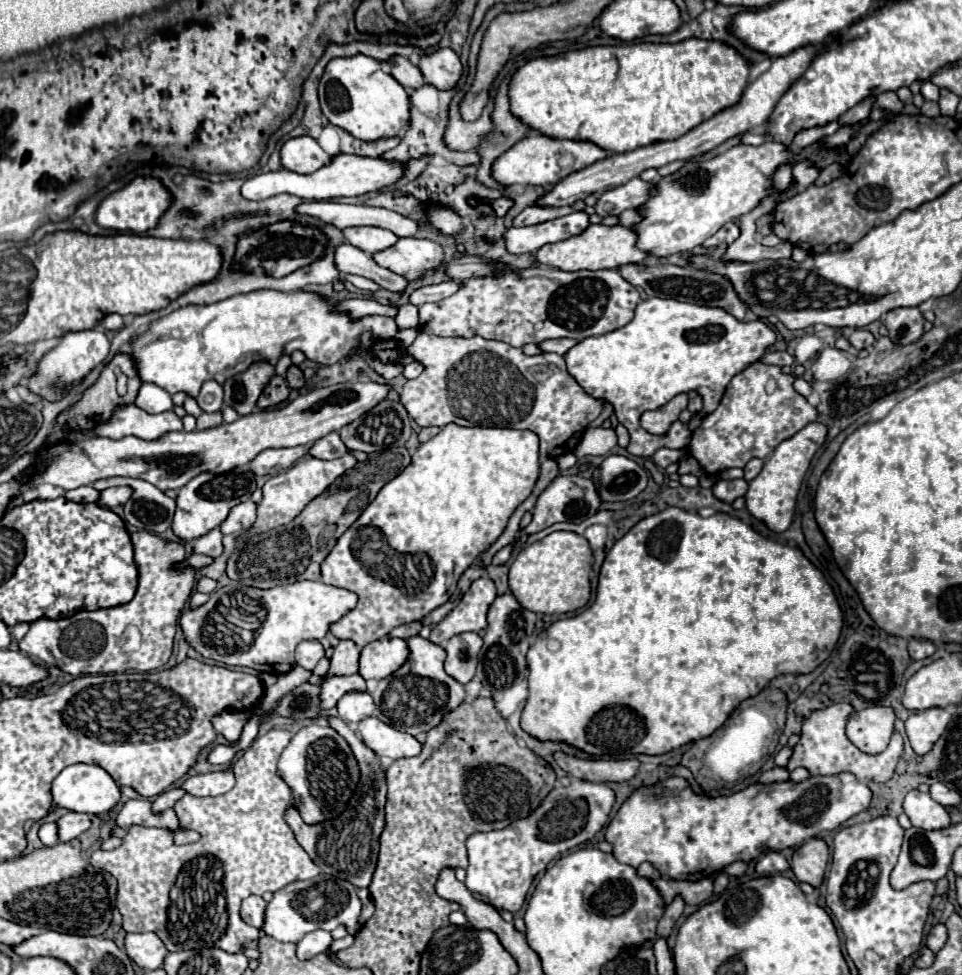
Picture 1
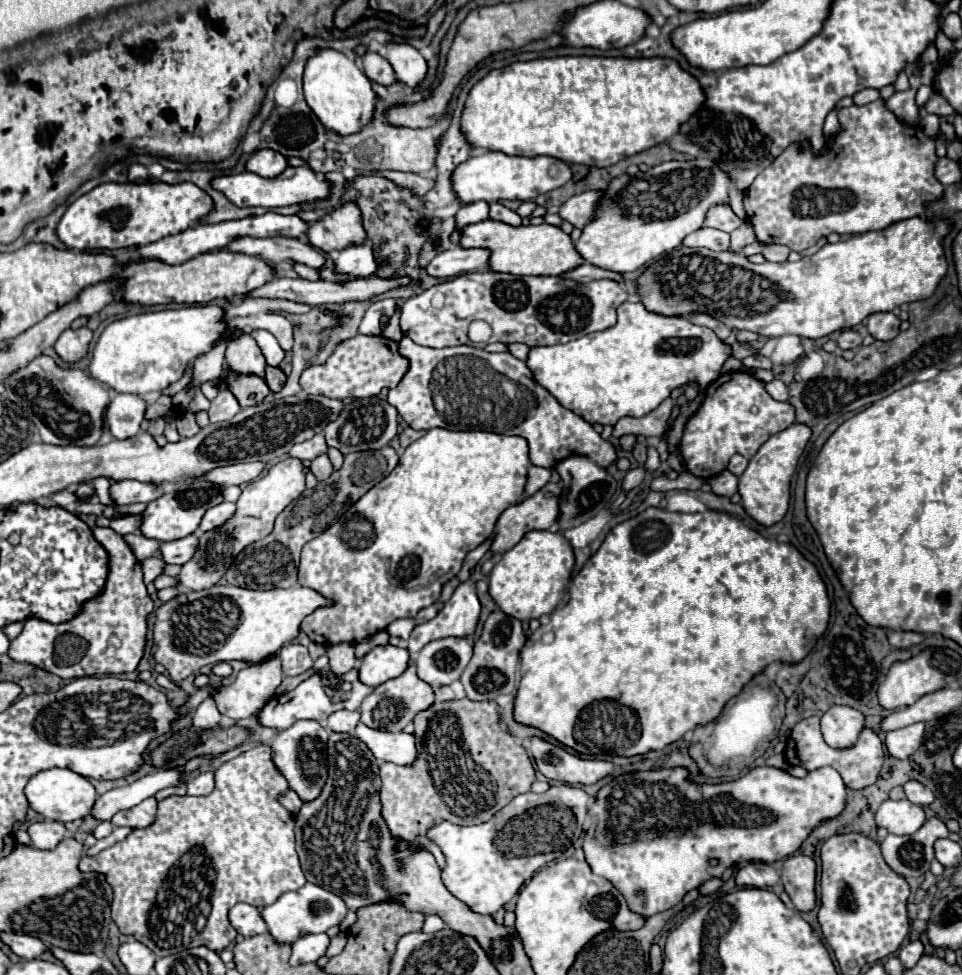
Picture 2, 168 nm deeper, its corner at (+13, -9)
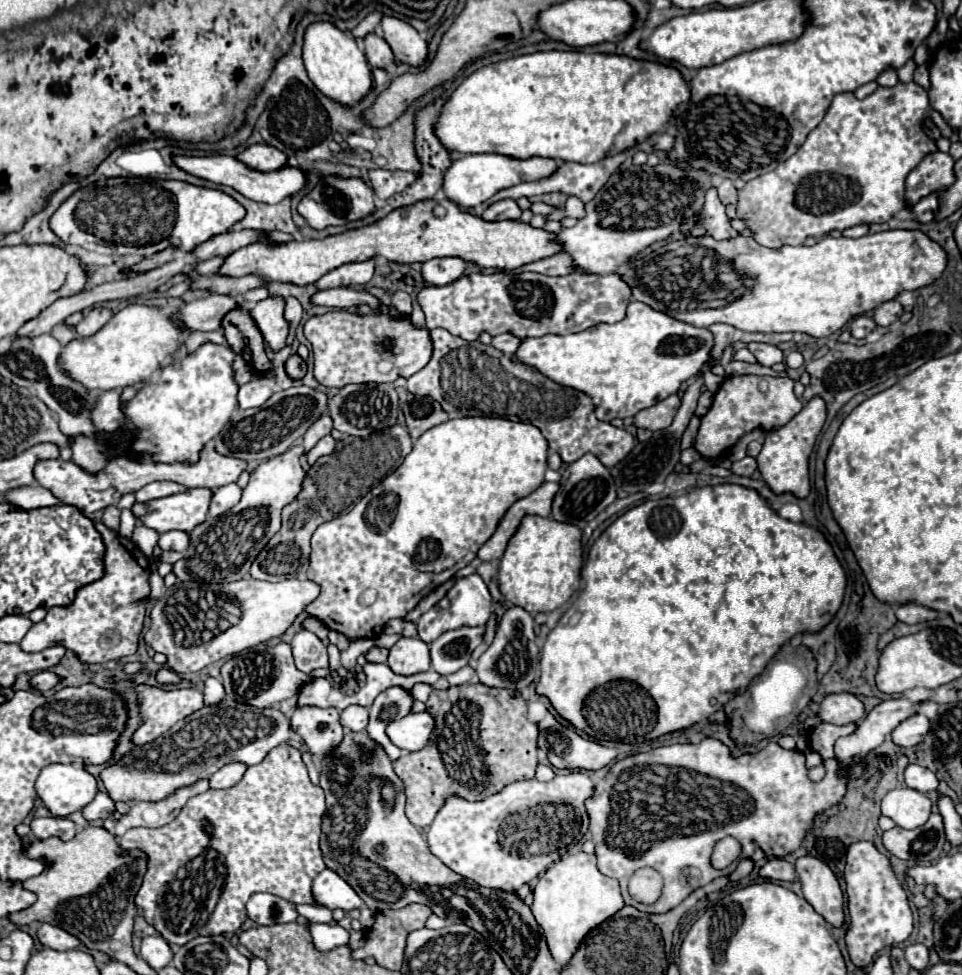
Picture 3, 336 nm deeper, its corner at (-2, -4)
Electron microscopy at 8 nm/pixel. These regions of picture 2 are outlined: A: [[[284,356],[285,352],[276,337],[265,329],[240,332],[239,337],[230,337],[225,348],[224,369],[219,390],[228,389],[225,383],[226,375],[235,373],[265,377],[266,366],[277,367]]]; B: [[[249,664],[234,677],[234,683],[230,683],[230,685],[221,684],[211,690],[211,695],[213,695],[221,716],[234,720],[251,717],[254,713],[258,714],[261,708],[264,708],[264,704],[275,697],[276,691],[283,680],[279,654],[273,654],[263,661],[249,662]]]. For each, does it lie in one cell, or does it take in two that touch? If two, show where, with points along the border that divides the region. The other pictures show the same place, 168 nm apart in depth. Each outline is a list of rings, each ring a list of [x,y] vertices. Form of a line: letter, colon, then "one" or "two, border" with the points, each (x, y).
A: two, border (251, 332), (250, 334), (256, 341), (267, 365)
B: one

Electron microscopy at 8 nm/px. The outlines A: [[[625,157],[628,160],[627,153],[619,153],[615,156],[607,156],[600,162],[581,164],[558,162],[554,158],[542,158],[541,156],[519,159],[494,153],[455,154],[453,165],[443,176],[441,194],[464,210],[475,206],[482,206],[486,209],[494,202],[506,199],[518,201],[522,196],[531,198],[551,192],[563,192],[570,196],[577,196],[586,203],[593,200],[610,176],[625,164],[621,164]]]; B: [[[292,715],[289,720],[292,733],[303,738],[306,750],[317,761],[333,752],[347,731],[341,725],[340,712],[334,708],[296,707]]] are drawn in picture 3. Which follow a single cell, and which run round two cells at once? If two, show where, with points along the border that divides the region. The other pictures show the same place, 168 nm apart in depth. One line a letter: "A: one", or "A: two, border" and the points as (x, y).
A: two, border (559, 162), (558, 167), (549, 177), (504, 187), (480, 205)
B: one

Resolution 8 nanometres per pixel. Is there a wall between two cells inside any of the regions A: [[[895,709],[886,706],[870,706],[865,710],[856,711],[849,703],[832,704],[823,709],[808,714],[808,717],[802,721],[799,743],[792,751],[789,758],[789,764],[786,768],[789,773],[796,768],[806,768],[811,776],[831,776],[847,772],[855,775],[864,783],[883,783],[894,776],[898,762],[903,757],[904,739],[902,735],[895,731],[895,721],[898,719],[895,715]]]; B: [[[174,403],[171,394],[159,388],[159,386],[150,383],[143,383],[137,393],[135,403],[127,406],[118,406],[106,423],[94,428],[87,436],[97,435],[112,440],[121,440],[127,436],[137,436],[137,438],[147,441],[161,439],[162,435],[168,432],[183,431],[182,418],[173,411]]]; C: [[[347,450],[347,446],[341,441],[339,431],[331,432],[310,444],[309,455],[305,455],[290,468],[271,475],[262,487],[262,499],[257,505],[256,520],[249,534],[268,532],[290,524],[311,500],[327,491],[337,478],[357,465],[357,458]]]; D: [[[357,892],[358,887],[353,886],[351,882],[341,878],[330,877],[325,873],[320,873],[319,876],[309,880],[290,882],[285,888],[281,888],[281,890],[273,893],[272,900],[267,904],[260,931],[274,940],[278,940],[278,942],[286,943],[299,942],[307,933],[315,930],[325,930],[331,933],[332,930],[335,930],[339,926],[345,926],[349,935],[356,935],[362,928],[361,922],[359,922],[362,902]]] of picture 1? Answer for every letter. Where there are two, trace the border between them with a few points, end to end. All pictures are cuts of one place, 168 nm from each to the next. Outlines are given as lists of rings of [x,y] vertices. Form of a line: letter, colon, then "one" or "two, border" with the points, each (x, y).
A: two, border (855, 710), (847, 719), (845, 733), (862, 751), (879, 753), (889, 743), (894, 730)
B: two, border (133, 403), (150, 413), (159, 413), (168, 409), (172, 410)
C: two, border (347, 453), (332, 459), (319, 459), (309, 455)
D: one

